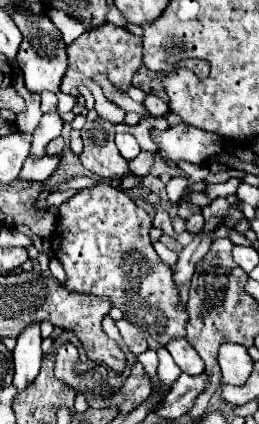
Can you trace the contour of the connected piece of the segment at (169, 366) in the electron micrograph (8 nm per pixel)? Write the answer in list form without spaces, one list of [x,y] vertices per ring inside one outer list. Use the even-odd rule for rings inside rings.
[[[158,347],[156,351],[158,351],[158,359],[160,359],[160,365],[158,365],[158,369],[160,369],[160,379],[164,379],[164,383],[172,385],[172,383],[180,377],[182,371],[180,371],[180,367],[176,367],[172,355],[170,355],[164,347]]]

